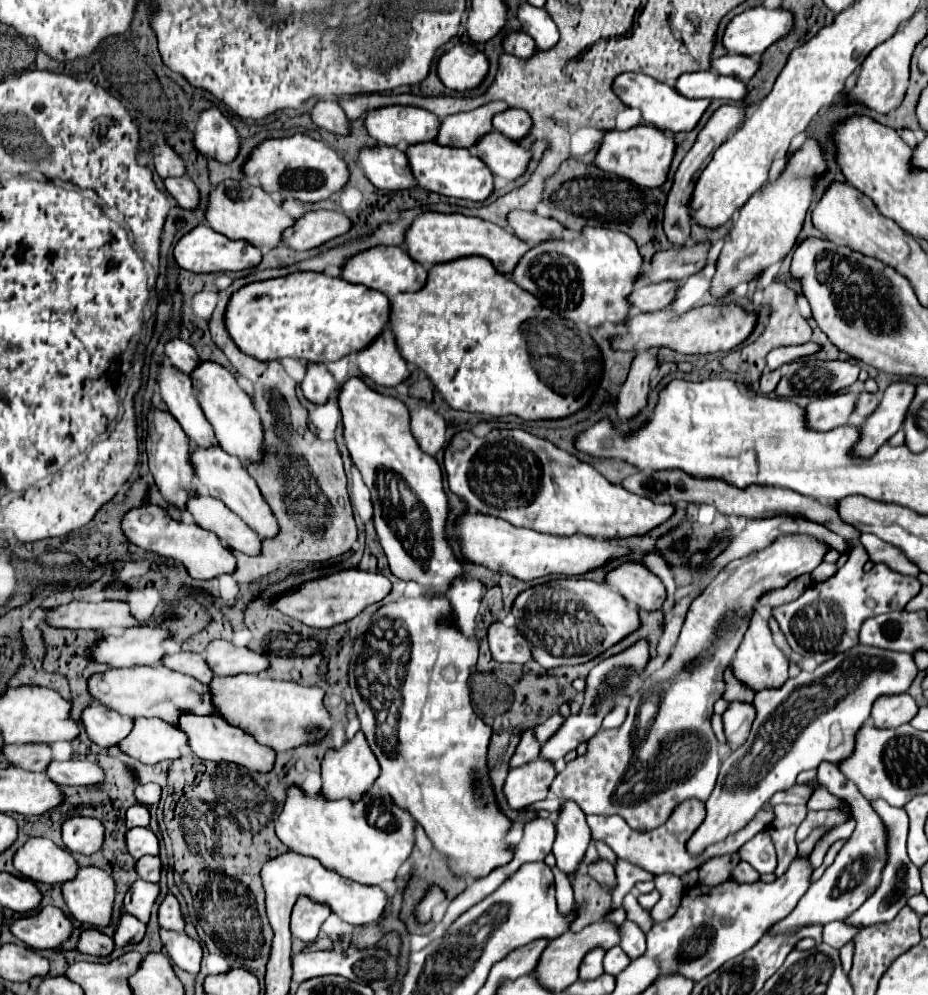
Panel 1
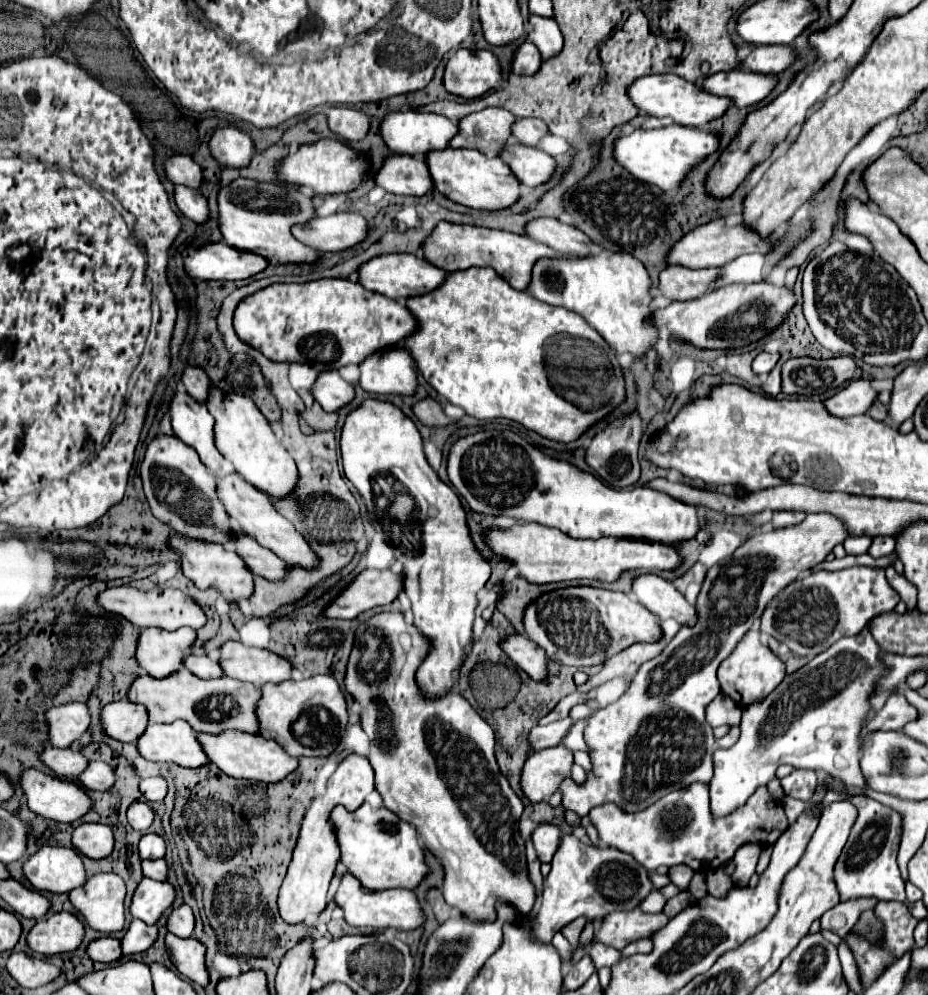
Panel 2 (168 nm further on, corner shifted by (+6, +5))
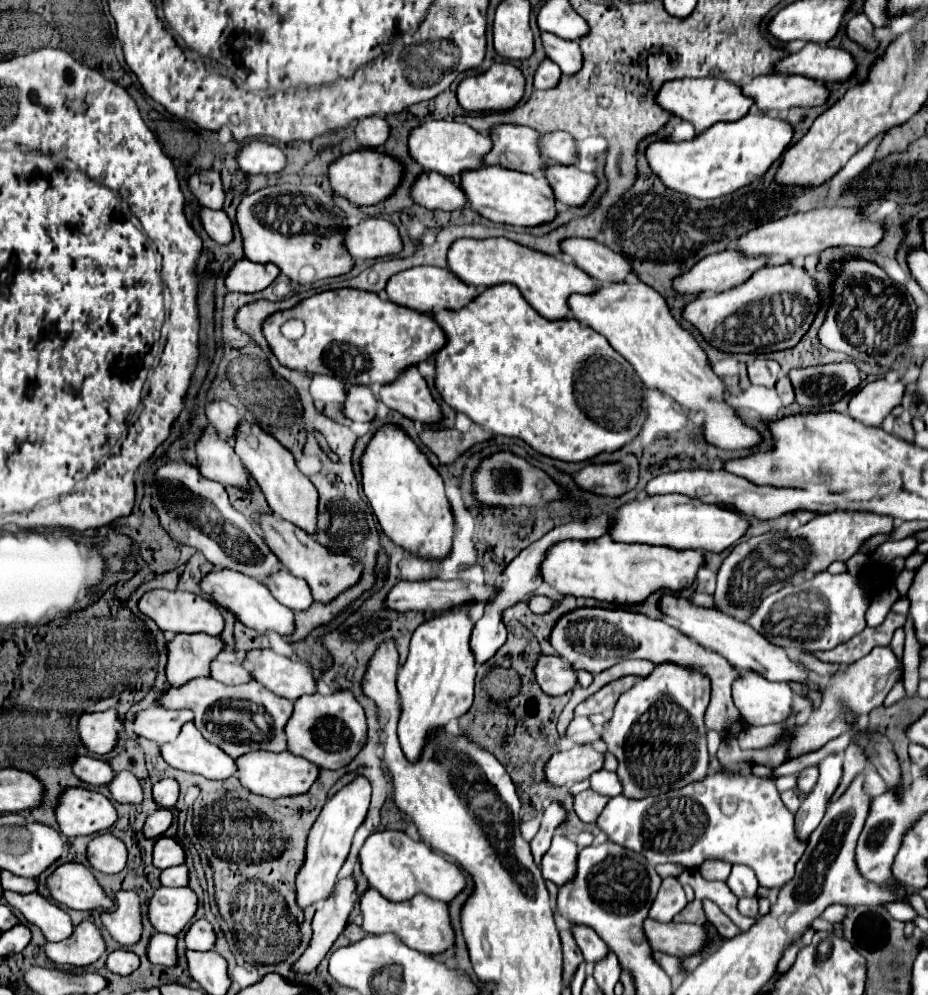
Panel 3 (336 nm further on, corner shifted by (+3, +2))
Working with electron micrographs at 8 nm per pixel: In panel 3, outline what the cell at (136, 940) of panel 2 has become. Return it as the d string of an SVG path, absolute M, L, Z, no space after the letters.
M154 932L148 948L148 960L152 964L160 964L164 968L178 966L178 954L176 954L176 938L168 934Z

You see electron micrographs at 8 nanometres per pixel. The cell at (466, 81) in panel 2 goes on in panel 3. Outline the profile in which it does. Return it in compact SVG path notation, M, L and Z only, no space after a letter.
M496 62L482 76L470 76L458 86L458 102L468 112L500 112L524 96L524 74L506 62Z

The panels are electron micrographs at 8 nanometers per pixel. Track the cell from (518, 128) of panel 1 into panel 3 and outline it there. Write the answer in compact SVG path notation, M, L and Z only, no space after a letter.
M552 132L552 136L542 136L544 142L544 154L556 162L556 164L564 164L564 166L572 166L576 164L576 142L568 132Z

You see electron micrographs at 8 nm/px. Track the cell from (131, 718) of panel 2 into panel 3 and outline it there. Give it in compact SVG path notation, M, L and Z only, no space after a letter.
M152 706L136 716L134 730L138 736L144 736L156 744L166 744L176 740L180 728L192 720L194 714L190 710L166 710L160 706Z

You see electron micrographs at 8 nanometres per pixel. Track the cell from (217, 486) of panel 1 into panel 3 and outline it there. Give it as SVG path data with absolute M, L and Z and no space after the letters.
M264 514L260 518L260 528L264 532L264 540L268 540L268 546L272 546L272 552L276 552L282 566L288 568L294 576L304 578L308 582L316 602L328 604L334 598L338 598L342 592L350 590L352 586L360 582L362 572L364 572L364 564L360 560L348 554L330 552L314 536L308 536L304 530L296 528L292 522L286 522L274 514Z

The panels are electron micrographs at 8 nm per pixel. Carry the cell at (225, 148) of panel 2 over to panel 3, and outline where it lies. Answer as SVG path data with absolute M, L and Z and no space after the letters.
M254 140L248 146L244 146L244 150L238 154L238 164L250 176L258 176L258 174L268 176L284 170L286 156L278 146Z

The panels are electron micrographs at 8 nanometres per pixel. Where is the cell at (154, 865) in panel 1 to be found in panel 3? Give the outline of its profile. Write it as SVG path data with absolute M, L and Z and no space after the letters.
M182 864L182 866L172 866L162 870L160 882L162 886L176 886L176 888L188 886L188 866Z

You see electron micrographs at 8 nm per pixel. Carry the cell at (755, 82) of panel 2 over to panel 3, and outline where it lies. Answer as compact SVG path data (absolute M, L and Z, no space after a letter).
M794 74L758 76L742 88L756 100L756 106L760 110L780 114L782 118L788 116L790 108L822 106L830 98L830 90L826 88L826 84Z

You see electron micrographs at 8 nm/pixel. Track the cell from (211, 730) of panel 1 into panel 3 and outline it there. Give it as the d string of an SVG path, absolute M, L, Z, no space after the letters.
M250 752L248 756L240 756L236 760L238 764L238 780L242 782L244 788L248 788L252 794L260 794L266 798L282 798L282 796L300 796L310 790L310 786L316 782L320 768L312 766L312 762L294 756L292 752L280 752L280 754L270 754L270 752Z

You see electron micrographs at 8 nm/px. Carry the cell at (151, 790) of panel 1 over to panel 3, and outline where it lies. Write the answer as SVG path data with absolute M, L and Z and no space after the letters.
M168 778L154 784L154 800L162 808L174 808L178 802L178 794L180 794L180 786L176 780Z

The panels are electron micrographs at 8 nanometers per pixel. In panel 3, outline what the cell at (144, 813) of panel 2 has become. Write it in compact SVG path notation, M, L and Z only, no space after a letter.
M158 808L154 814L148 816L148 820L144 824L144 836L146 838L158 838L170 828L170 824L172 824L172 812Z

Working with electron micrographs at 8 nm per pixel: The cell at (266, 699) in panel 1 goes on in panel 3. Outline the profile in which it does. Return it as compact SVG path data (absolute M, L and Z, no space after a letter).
M340 690L330 696L302 696L294 706L292 720L288 722L288 750L310 760L318 768L338 770L348 766L362 750L366 744L366 730L364 710L352 692Z

